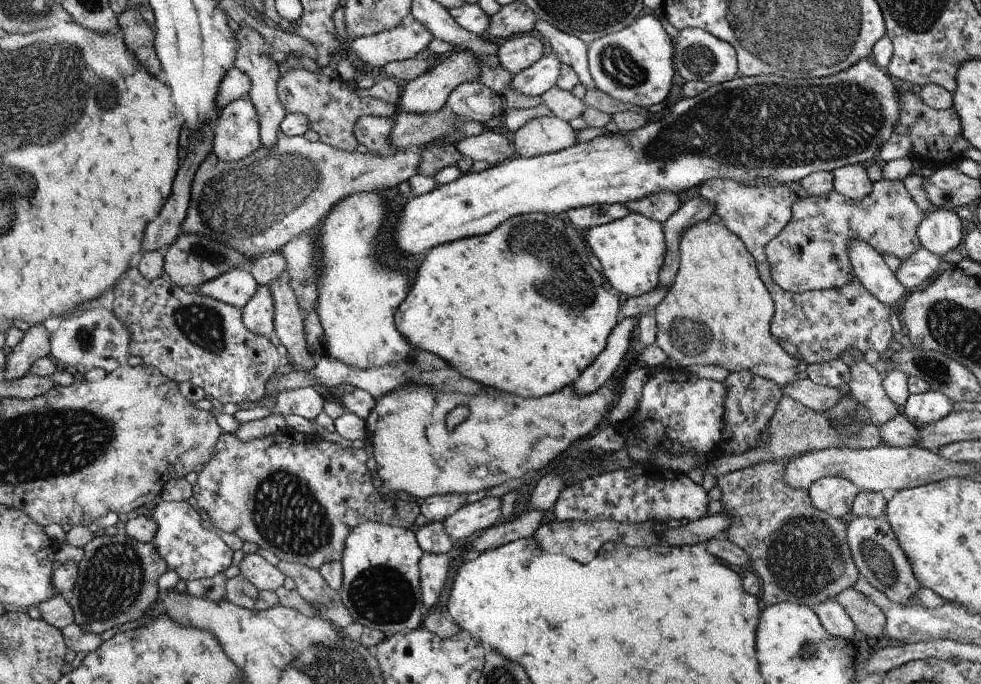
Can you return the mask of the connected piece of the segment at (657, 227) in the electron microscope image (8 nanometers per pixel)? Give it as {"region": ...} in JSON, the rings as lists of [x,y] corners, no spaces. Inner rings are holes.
{"region":[[[638,213],[588,229],[585,242],[600,261],[604,280],[616,294],[639,297],[659,284],[659,272],[664,264],[667,246],[662,225]]]}

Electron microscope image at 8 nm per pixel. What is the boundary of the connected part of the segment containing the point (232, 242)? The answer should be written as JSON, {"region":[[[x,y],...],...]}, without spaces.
{"region":[[[279,130],[276,142],[271,147],[262,145],[244,159],[221,161],[210,152],[195,172],[187,215],[181,227],[186,234],[207,236],[236,249],[246,260],[278,253],[286,243],[306,233],[306,230],[312,230],[346,197],[378,193],[410,180],[412,175],[417,174],[422,150],[421,147],[408,147],[394,155],[381,157],[370,151],[360,153],[337,149],[320,140],[310,142],[304,135],[289,137]]]}

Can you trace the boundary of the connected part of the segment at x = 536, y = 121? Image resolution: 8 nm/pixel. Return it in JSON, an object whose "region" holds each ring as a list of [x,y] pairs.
{"region":[[[552,114],[531,118],[515,130],[515,156],[535,157],[560,152],[576,144],[576,134],[570,123]]]}

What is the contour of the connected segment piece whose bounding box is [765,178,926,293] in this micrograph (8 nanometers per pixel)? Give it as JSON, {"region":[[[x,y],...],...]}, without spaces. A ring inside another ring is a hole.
{"region":[[[880,179],[873,183],[872,192],[863,199],[846,198],[835,190],[822,195],[810,195],[800,198],[792,207],[792,218],[783,231],[765,246],[767,261],[774,283],[791,293],[803,293],[820,289],[837,289],[850,279],[856,279],[848,256],[847,248],[852,239],[858,239],[874,247],[882,256],[894,254],[904,260],[921,246],[917,228],[926,216],[906,191],[904,183],[899,180]]]}

